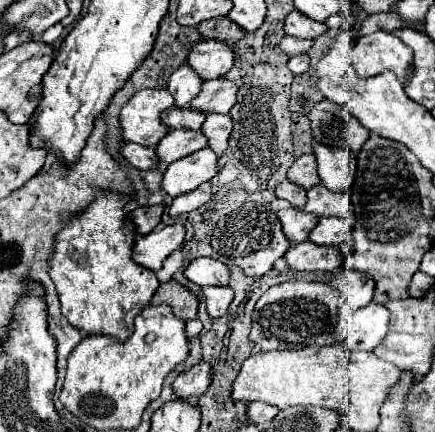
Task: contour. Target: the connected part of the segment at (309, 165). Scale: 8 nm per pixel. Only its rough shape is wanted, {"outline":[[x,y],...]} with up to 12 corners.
{"outline":[[314,154],[294,160],[288,180],[302,188],[320,182]]}

